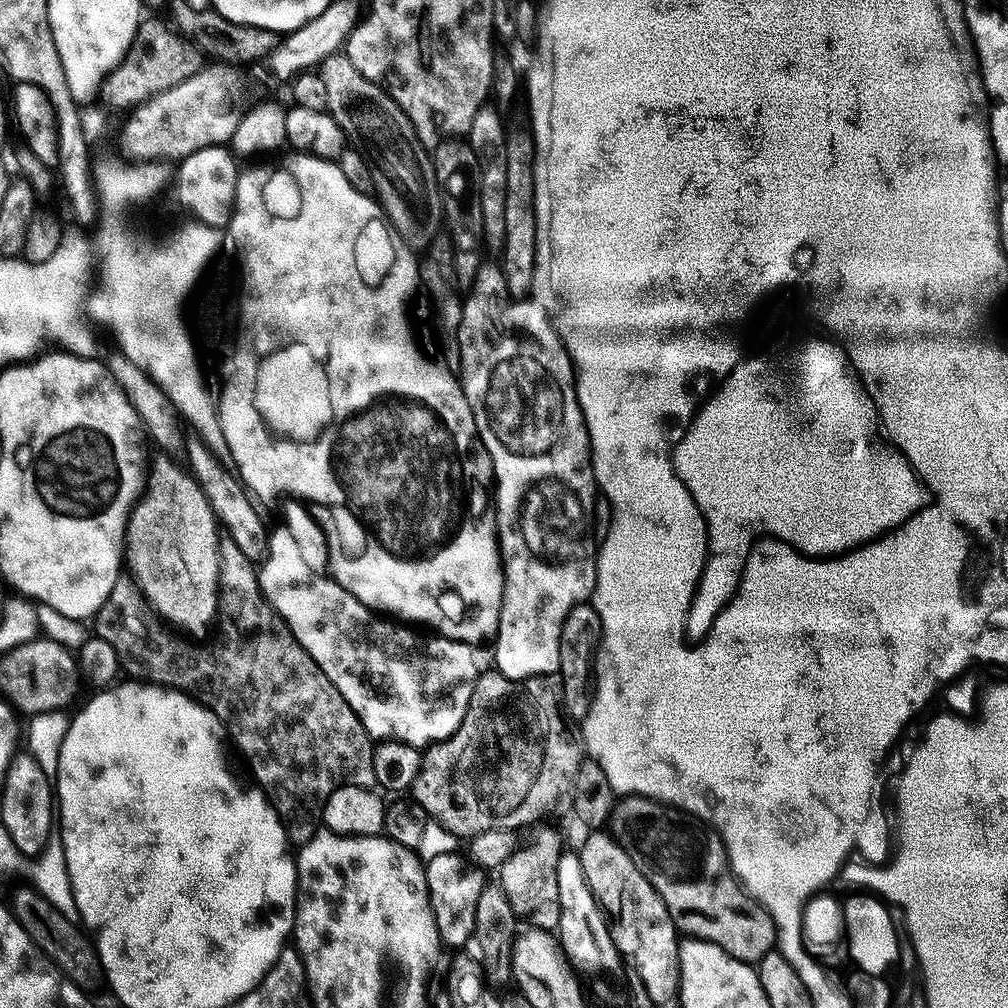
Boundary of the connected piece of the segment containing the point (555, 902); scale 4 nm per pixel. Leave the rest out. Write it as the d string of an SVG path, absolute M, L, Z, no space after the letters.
M542 828L533 838L532 844L525 849L517 849L516 853L506 858L506 862L498 869L498 883L510 906L521 921L529 920L526 922L533 928L556 930L561 927L559 924L562 924L562 913L556 873L561 851L559 834L552 828Z

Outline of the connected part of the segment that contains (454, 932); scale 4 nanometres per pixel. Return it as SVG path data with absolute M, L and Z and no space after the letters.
M459 851L450 854L438 854L438 858L427 861L428 897L432 903L432 913L436 916L436 925L440 938L452 950L460 950L464 943L473 939L476 931L474 916L478 910L478 900L486 883L485 869L477 866L467 855L460 856Z

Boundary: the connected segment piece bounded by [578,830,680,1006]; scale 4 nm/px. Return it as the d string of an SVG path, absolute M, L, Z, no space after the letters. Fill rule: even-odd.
M592 830L587 835L584 849L578 852L582 874L586 874L586 882L608 921L618 952L636 967L639 983L653 1005L673 1003L680 991L680 945L672 913L615 836L604 830Z

